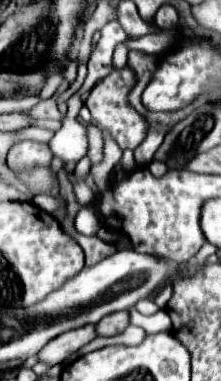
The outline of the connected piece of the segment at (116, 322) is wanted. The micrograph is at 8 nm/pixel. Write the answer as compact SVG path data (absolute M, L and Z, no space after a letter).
M122 310L122 312L114 312L114 314L108 314L106 318L102 318L102 322L96 324L96 332L98 332L98 336L116 336L128 324L130 324L130 312Z

